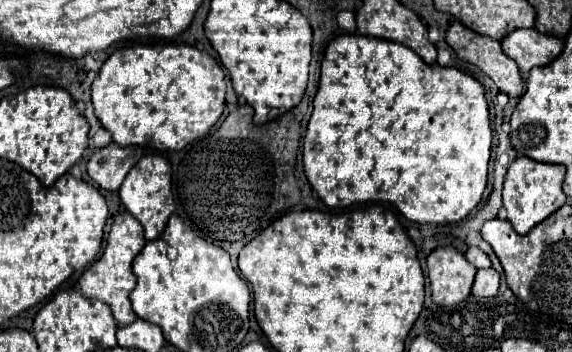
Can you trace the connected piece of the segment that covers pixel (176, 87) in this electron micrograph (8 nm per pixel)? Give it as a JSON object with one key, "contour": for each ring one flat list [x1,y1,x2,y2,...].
{"contour":[[129,46,115,50,101,66,93,86,95,116,113,134,119,146,145,146,157,150,183,150,195,138,205,136,225,108,225,72,205,50,193,46]]}

